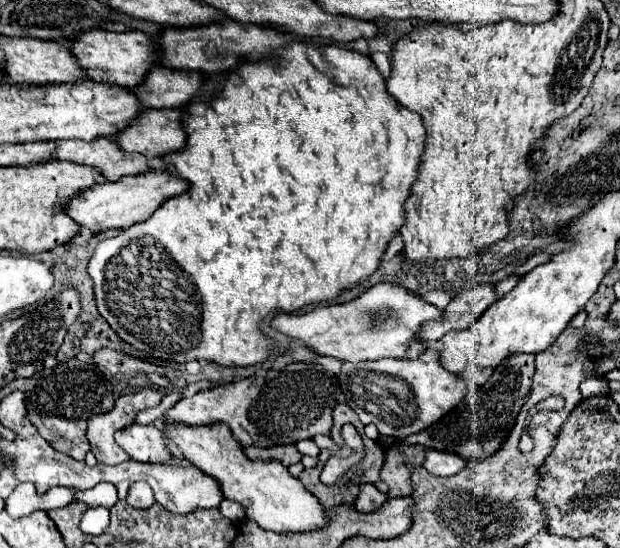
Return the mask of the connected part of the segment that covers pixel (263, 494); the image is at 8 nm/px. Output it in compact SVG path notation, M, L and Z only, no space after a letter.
M161 422L163 434L171 440L179 452L201 472L213 476L221 482L221 489L226 499L243 504L245 516L255 520L263 530L271 532L305 532L323 528L327 516L323 506L311 492L293 478L287 468L271 460L249 460L241 444L231 436L231 430L225 424L207 424L203 428L191 428L189 424L167 424Z

